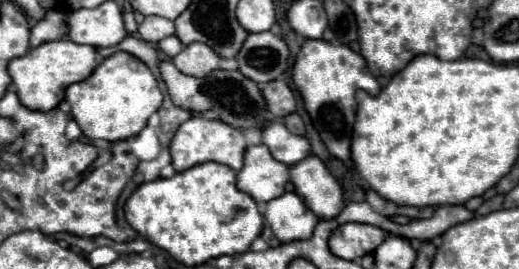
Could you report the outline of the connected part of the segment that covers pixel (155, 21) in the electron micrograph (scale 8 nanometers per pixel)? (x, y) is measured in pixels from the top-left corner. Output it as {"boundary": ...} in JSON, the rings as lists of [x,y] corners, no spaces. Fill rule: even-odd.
{"boundary":[[[145,17],[145,21],[139,25],[139,35],[149,43],[159,43],[161,39],[173,33],[175,33],[173,21],[163,17]]]}

